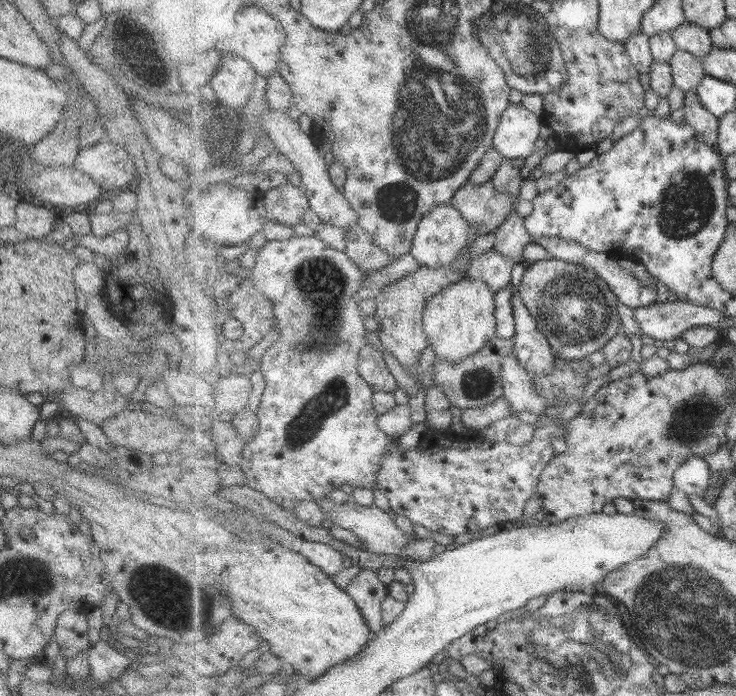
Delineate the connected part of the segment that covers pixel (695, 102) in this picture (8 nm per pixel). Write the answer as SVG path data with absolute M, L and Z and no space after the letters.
M696 89L686 94L684 118L690 125L698 128L699 134L709 144L717 146L720 118L705 108Z

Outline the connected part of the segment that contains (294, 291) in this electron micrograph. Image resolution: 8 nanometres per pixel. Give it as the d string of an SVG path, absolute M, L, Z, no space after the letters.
M315 236L291 237L283 241L269 241L264 247L258 250L257 260L253 268L251 268L251 280L253 284L255 284L261 292L264 292L268 296L268 299L271 299L274 304L274 315L276 316L276 325L279 329L279 335L278 338L269 345L262 359L261 372L263 376L265 376L267 385L257 409L260 420L260 430L259 434L257 434L257 438L253 438L251 442L247 442L242 461L240 462L240 468L246 476L245 483L251 489L262 493L268 499L294 515L295 504L297 504L298 501L322 501L323 498L327 497L331 492L335 492L335 490L339 489L339 486L343 486L343 484L348 484L354 488L378 489L377 474L379 474L379 470L383 468L383 458L385 458L385 454L387 454L387 448L389 448L389 445L393 444L393 442L397 442L397 438L393 438L379 429L380 414L374 407L375 390L363 376L361 376L358 367L360 350L369 344L365 337L363 313L361 313L357 303L353 301L353 294L361 290L361 282L365 280L366 273L362 268L359 268L359 265L350 259L350 256L347 256L345 250L336 250L329 245L329 242L323 242L321 238L315 238Z

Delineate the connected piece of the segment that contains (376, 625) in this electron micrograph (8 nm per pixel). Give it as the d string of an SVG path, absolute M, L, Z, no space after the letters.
M361 570L345 589L358 604L369 630L374 636L381 634L384 622L382 604L388 597L388 586L383 584L374 570Z

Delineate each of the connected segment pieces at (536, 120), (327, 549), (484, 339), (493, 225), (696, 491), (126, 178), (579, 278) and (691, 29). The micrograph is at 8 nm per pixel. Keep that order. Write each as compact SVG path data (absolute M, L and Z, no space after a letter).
M520 103L511 104L503 113L494 136L494 147L506 159L524 159L535 152L535 142L543 128L542 117L537 117Z
M302 541L299 543L299 551L305 555L315 566L321 568L329 576L335 576L343 570L346 557L342 554L341 547L331 547L329 544Z
M466 275L427 301L424 312L425 332L430 336L431 347L437 356L456 363L479 352L497 337L495 313L496 293L487 281Z
M468 181L454 194L451 204L462 212L471 226L480 228L479 236L495 234L514 209L512 198L495 190L492 182L471 184Z
M693 456L675 472L674 486L687 496L702 497L709 486L711 474L710 466L704 458Z
M99 140L93 146L79 149L73 166L87 173L105 195L119 191L128 183L134 182L134 156L121 145Z
M553 258L528 263L519 291L557 357L585 358L619 334L619 297L598 272L585 265Z
M686 22L670 33L679 49L693 53L701 60L714 47L710 30L699 25Z

